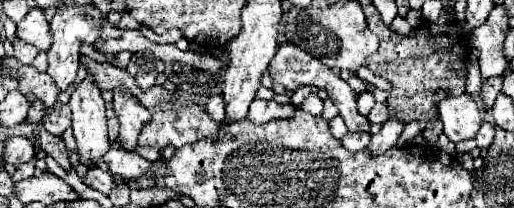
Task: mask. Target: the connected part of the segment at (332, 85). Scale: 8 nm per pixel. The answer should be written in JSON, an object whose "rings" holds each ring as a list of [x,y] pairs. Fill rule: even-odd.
{"rings":[[[281,44],[277,48],[277,54],[275,54],[273,62],[269,64],[269,74],[271,74],[275,84],[283,84],[287,90],[297,90],[299,86],[317,86],[321,90],[327,90],[329,96],[333,98],[333,102],[337,104],[339,114],[345,120],[349,132],[367,132],[367,134],[371,134],[371,126],[369,126],[367,118],[357,112],[357,104],[355,104],[357,94],[355,94],[355,90],[345,80],[341,80],[337,74],[333,74],[325,64],[321,64],[317,58],[309,56],[303,50],[297,50],[297,46]]]}

